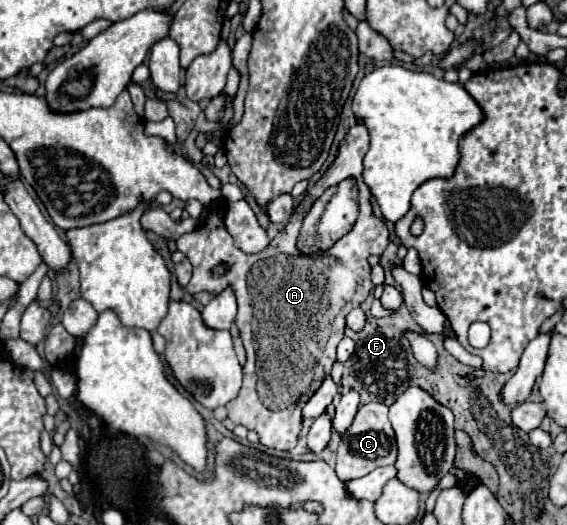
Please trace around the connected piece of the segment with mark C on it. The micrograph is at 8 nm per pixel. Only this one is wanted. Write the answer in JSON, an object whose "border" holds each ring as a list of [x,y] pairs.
{"border":[[[373,402],[365,404],[357,410],[357,416],[351,424],[351,428],[341,436],[341,444],[337,450],[337,466],[335,472],[337,476],[347,482],[355,480],[361,476],[367,476],[379,466],[391,466],[397,460],[397,444],[395,444],[395,434],[391,428],[391,422],[387,420],[387,406]]]}

